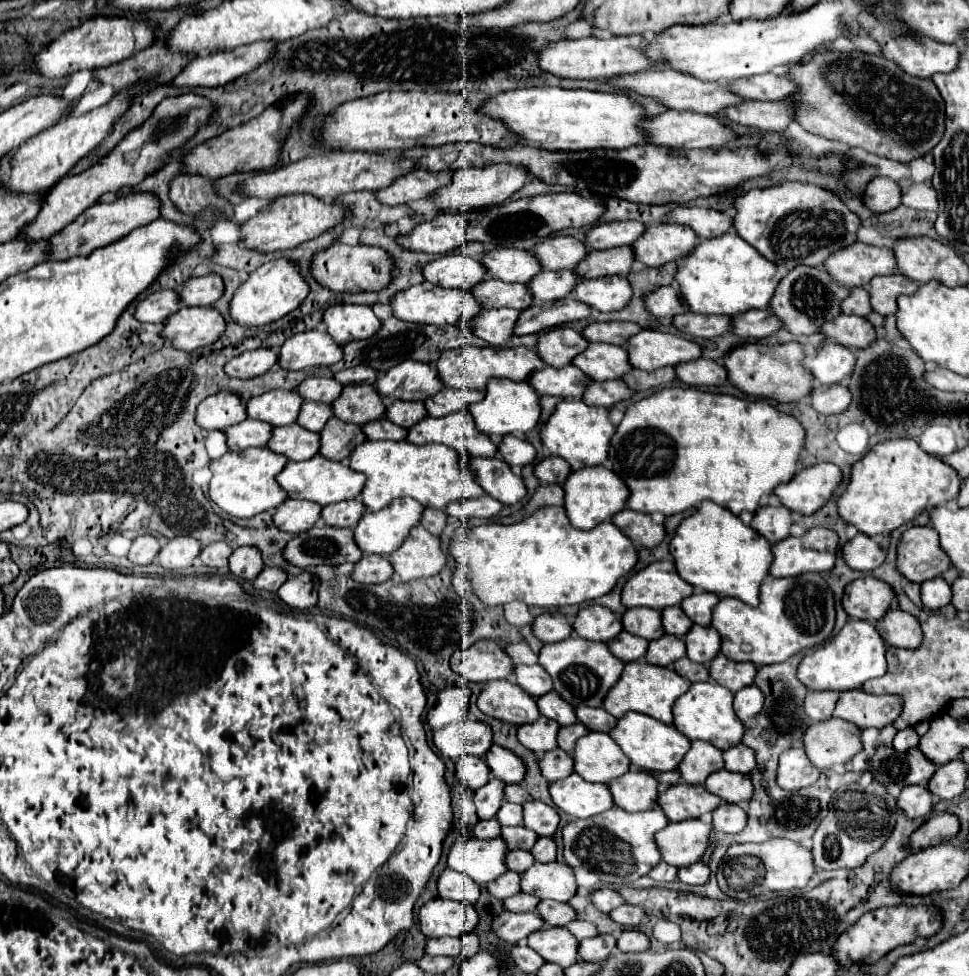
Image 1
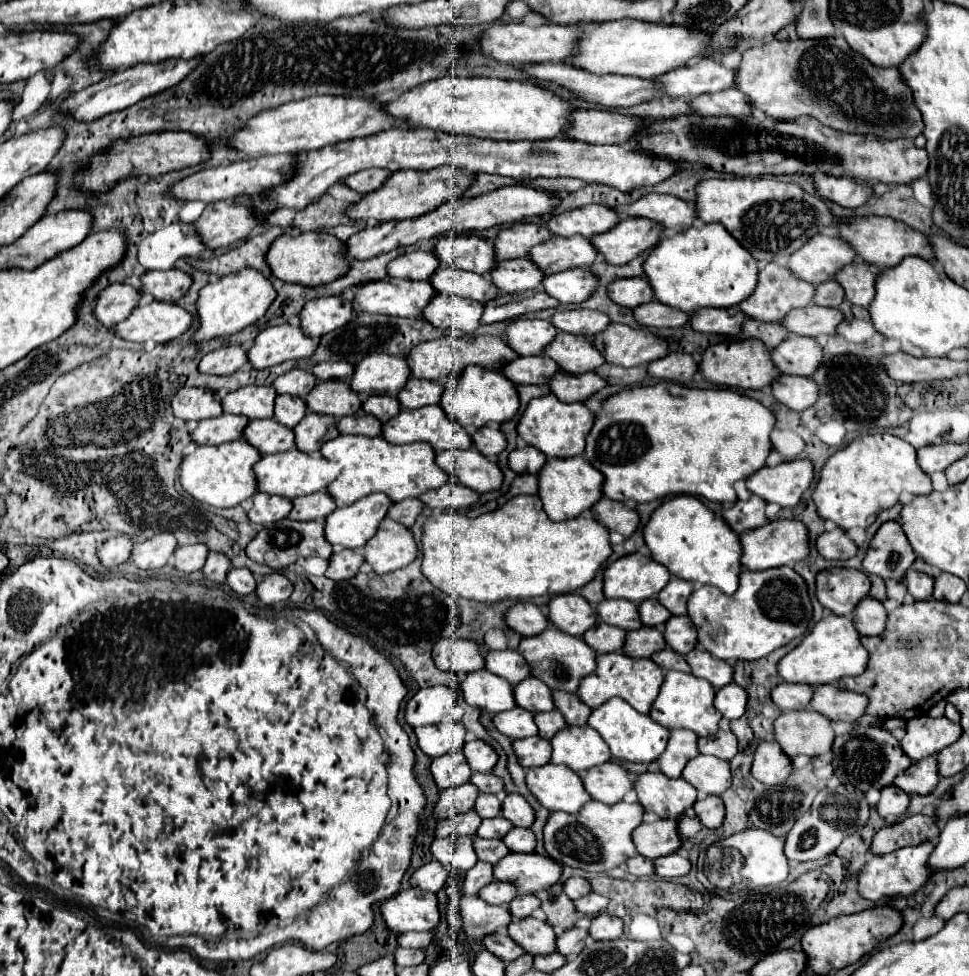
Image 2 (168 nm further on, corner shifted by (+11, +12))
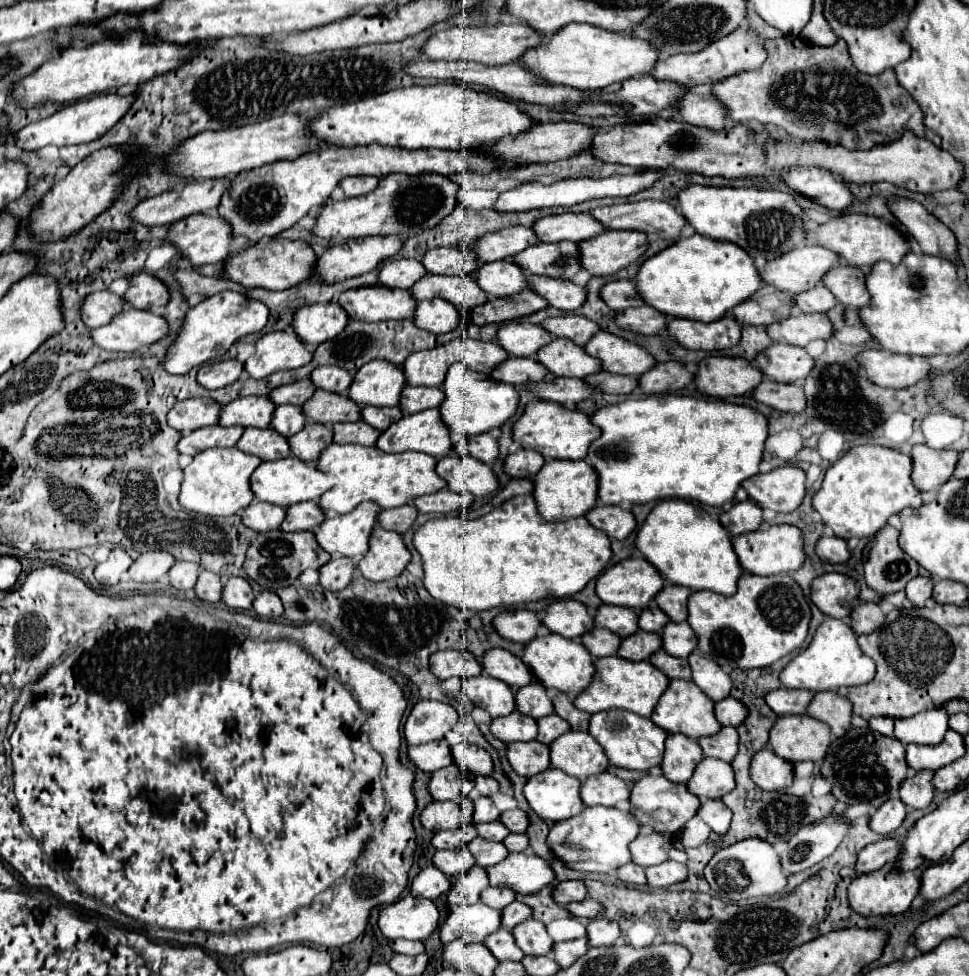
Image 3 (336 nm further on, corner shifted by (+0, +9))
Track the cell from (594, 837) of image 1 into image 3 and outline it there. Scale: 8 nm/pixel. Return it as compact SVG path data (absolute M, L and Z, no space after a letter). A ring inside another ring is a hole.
M590 806L580 814L554 822L548 834L548 848L560 858L566 866L580 872L614 872L618 866L630 862L628 844L638 836L638 824L630 812L620 812L616 808Z

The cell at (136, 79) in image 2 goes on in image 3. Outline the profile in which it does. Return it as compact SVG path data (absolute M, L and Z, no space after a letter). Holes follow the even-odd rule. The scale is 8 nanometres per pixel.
M100 94L90 100L66 104L56 114L40 122L32 122L22 130L14 132L16 146L20 150L38 150L48 144L68 146L68 144L84 144L98 140L102 134L106 134L106 130L110 130L110 126L114 126L114 122L118 122L118 118L122 118L122 114L126 114L126 106L130 106L130 96L118 96L118 94Z

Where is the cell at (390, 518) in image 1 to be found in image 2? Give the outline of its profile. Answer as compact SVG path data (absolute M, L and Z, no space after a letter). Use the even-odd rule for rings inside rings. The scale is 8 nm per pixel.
M371 493L365 499L355 501L353 505L337 507L325 519L327 541L349 549L363 547L371 539L371 535L377 533L381 521L387 517L391 507L391 497L383 493Z

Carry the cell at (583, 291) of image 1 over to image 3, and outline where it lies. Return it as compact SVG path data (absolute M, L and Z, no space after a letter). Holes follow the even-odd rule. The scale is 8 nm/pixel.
M530 276L526 278L528 288L534 290L538 296L542 296L550 306L558 310L576 310L586 302L586 288L574 286L568 280L562 278L550 278L550 276Z

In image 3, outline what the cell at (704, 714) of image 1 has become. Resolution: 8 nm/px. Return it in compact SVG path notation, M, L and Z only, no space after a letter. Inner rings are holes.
M670 680L668 688L660 696L650 720L656 726L660 726L662 730L666 730L668 734L684 734L694 740L700 736L710 736L722 728L720 722L714 718L714 702L710 702L706 698L706 694L702 694L702 690L698 690L698 686L694 686L694 682L686 682L686 680Z

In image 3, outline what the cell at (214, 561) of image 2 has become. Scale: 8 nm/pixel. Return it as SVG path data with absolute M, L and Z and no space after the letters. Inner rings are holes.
M204 570L198 576L194 592L196 592L198 600L216 604L216 602L220 602L220 596L222 596L222 580L216 574L210 574L210 572Z

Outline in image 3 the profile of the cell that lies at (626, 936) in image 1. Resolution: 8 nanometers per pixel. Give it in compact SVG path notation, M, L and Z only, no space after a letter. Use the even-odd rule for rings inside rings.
M594 918L586 926L586 936L590 946L612 946L620 938L620 928L618 922L608 920L608 918Z

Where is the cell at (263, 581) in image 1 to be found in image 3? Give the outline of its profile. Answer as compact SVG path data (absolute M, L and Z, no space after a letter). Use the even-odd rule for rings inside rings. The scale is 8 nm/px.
M228 578L228 582L224 584L222 590L222 604L230 610L242 612L242 610L250 610L254 600L252 588L248 584L248 580L244 578Z

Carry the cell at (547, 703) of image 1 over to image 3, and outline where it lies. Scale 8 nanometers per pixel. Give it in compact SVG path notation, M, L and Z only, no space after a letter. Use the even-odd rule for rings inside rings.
M532 682L528 686L518 688L514 702L516 702L516 710L524 716L530 716L530 718L548 716L554 712L554 706L546 694L546 688L538 682Z

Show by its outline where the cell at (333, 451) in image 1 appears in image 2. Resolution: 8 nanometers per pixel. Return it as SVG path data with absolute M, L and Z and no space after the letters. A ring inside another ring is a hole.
M311 411L301 419L301 423L293 431L295 431L295 447L305 453L317 451L317 439L329 441L339 435L337 423L331 415L317 415Z

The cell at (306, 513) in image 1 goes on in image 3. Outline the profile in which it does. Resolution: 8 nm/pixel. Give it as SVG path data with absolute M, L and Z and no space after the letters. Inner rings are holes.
M250 502L250 506L246 506L240 514L242 524L254 532L268 532L274 530L282 524L284 518L284 508L278 506L270 506L268 502Z

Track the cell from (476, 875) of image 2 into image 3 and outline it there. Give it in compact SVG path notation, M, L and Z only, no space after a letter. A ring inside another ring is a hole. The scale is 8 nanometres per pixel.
M472 866L468 872L464 872L450 888L448 892L448 906L450 910L460 904L474 904L480 900L480 892L488 888L488 878L484 868Z

